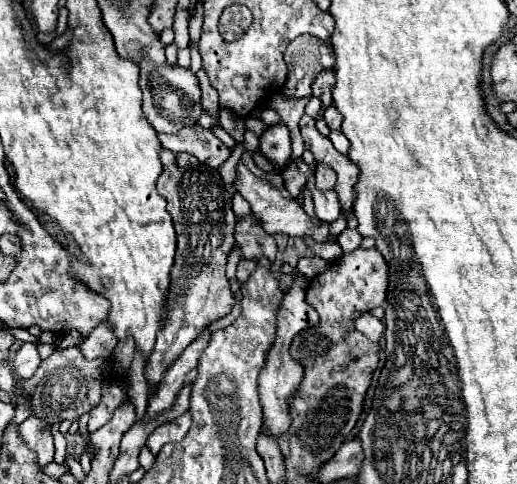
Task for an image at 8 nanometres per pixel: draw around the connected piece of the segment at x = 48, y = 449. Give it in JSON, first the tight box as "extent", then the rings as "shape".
{"extent":[18,416,54,466],"shape":[[[30,416],[20,424],[18,430],[22,440],[38,454],[40,466],[46,466],[54,460],[54,440],[46,422],[40,422],[40,418]]]}

